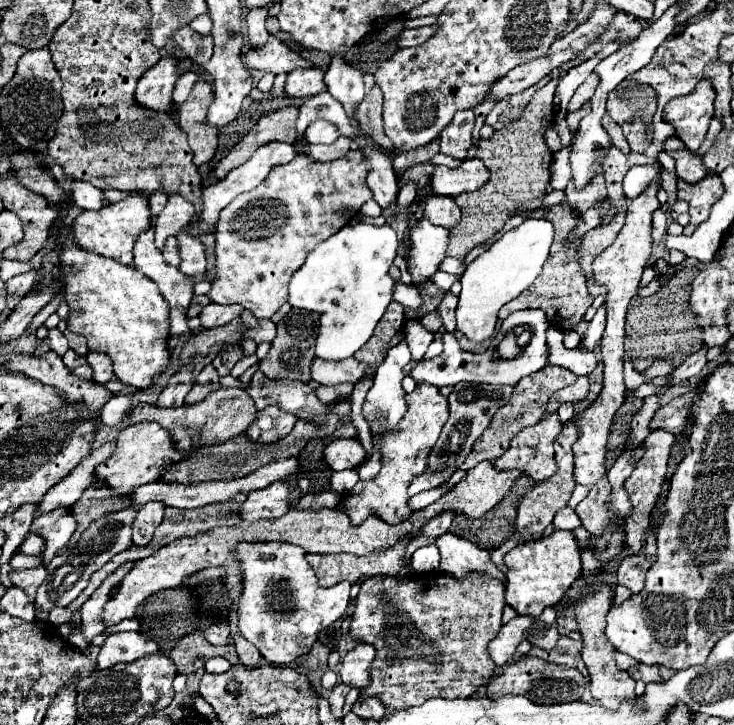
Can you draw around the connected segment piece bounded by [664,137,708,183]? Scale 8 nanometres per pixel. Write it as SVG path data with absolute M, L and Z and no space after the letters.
M668 137L664 141L664 151L676 161L676 171L678 171L680 179L684 179L688 183L696 183L708 175L708 173L704 173L702 157L696 153L690 153L684 147L684 143L680 143L680 139Z

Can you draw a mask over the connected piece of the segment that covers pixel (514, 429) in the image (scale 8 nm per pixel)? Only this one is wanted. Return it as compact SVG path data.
M546 365L544 369L520 379L520 383L514 387L512 399L504 407L500 407L500 411L494 415L492 423L480 435L480 439L474 443L468 459L460 465L460 469L470 471L480 461L486 461L486 459L492 459L492 457L500 457L510 447L510 441L516 437L516 433L520 433L524 427L530 427L534 423L538 423L546 415L546 405L548 405L548 399L552 397L552 393L560 391L562 387L572 385L574 381L576 381L574 373L570 373L568 369L556 367L556 365Z

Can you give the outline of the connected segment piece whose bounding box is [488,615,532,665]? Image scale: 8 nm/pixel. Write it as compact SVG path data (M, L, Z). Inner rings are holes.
M518 615L506 625L502 625L498 637L488 645L488 651L496 665L506 665L514 657L516 647L528 637L530 623L532 623L532 617Z

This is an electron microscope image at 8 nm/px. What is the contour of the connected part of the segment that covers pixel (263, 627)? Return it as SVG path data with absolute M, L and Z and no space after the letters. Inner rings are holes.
M240 543L236 547L236 557L240 559L244 571L244 591L240 597L240 635L254 643L262 657L278 667L290 665L300 655L310 653L318 633L346 615L350 601L350 583L338 583L336 587L320 587L316 583L314 571L304 559L304 549L290 543Z

